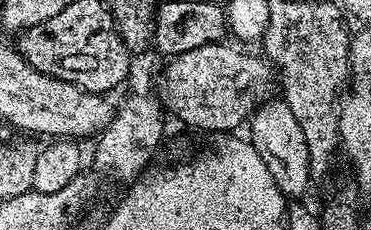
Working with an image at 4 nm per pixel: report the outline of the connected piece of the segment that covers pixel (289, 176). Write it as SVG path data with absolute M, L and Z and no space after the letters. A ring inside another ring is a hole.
M275 96L262 102L249 119L249 141L257 148L259 155L265 160L273 180L283 194L299 196L307 190L307 185L313 182L311 177L311 161L309 160L309 144L305 144L305 132L301 132L301 124L293 117L289 104L282 97Z

